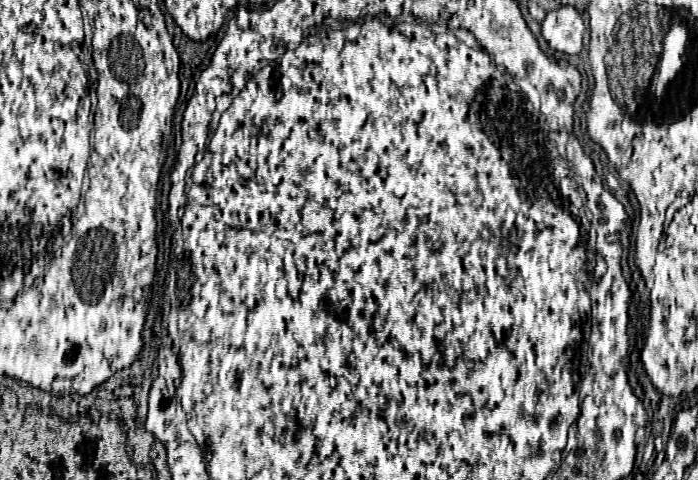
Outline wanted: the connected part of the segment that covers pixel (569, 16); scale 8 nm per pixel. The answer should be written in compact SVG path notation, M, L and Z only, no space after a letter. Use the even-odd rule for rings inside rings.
M561 6L549 12L541 24L541 34L547 44L565 54L579 54L583 48L583 20L573 6Z

